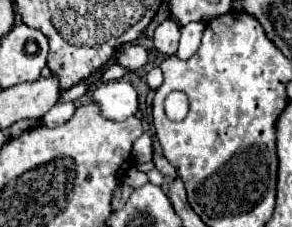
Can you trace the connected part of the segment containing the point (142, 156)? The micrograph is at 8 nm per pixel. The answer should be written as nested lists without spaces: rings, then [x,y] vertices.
[[[143,134],[135,144],[133,144],[133,156],[139,164],[149,162],[153,156],[153,146],[151,146],[151,136]]]

